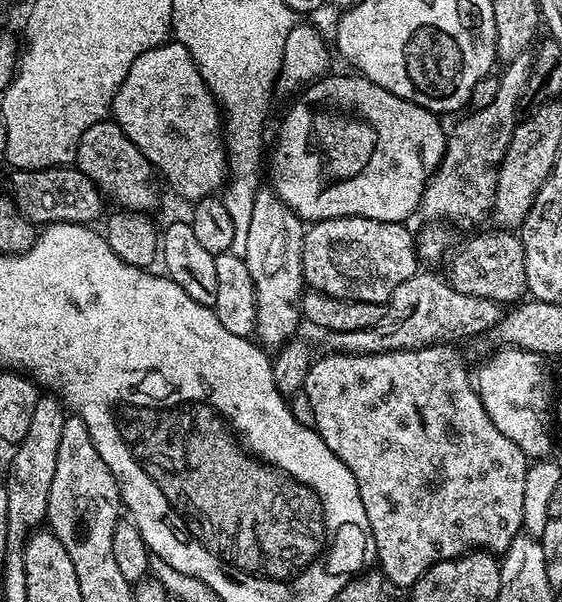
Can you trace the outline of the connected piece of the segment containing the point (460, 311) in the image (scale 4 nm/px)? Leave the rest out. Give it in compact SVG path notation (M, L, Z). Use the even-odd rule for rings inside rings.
M419 272L412 275L396 292L392 292L386 306L386 315L380 324L372 328L360 328L360 332L327 333L325 349L343 354L383 354L393 350L419 350L425 346L457 343L457 338L484 335L494 329L503 318L499 303L484 300L464 292L456 292L445 277Z

